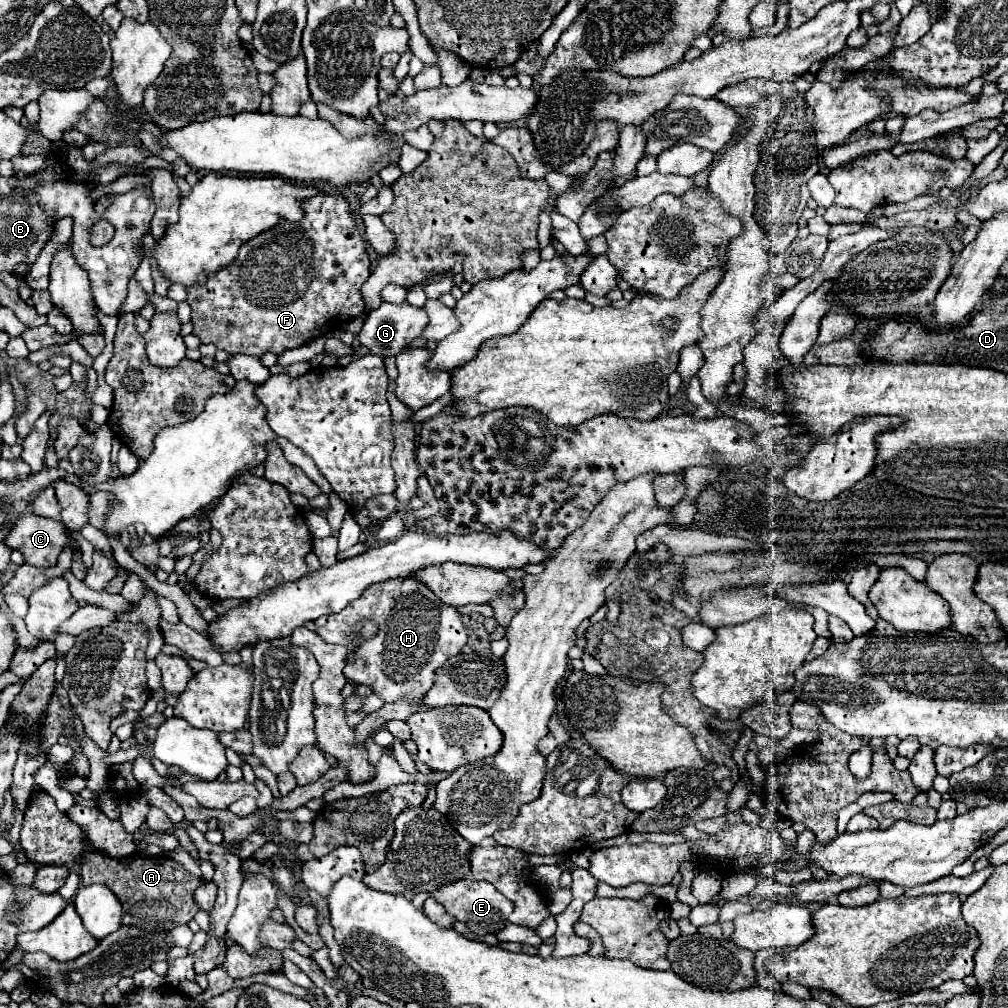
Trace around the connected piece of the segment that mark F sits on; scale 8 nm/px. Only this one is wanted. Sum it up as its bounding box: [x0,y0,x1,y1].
[187,193,371,355]

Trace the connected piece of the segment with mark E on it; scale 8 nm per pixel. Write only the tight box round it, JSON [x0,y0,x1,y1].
[431,879,513,935]

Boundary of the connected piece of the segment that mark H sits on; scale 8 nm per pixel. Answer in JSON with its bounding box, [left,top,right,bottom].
[317,578,467,703]

